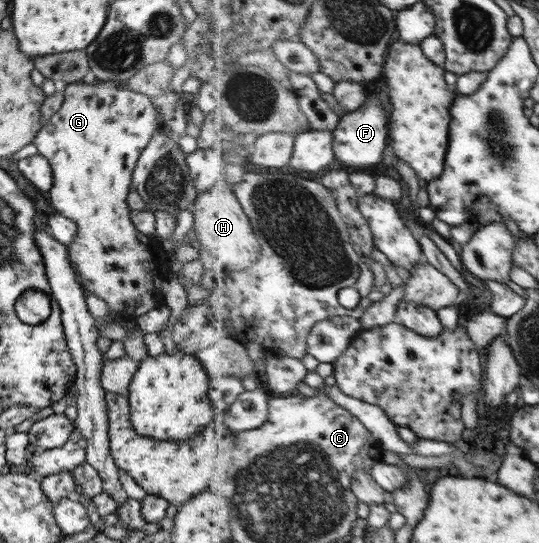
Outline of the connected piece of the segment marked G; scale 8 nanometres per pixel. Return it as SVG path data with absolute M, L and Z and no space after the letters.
M102 80L96 85L89 85L80 82L73 82L67 84L63 90L63 100L60 107L49 117L48 120L43 122L43 126L36 132L32 143L37 149L37 154L41 155L51 167L51 176L53 179L51 188L47 193L50 193L50 205L56 209L59 215L70 219L70 221L76 224L77 230L74 239L67 245L68 259L71 266L75 271L77 282L84 289L86 294L92 293L96 297L102 299L108 306L111 313L122 315L132 315L132 317L138 317L154 309L157 305L162 303L161 285L166 279L167 269L169 268L170 256L157 243L155 236L144 236L140 233L130 222L129 207L126 205L125 199L127 193L131 187L131 171L133 170L135 161L140 155L140 152L144 149L144 146L148 143L148 140L155 133L155 130L162 127L159 115L157 111L150 103L150 98L146 97L143 93L136 93L126 86L118 85L118 82Z

